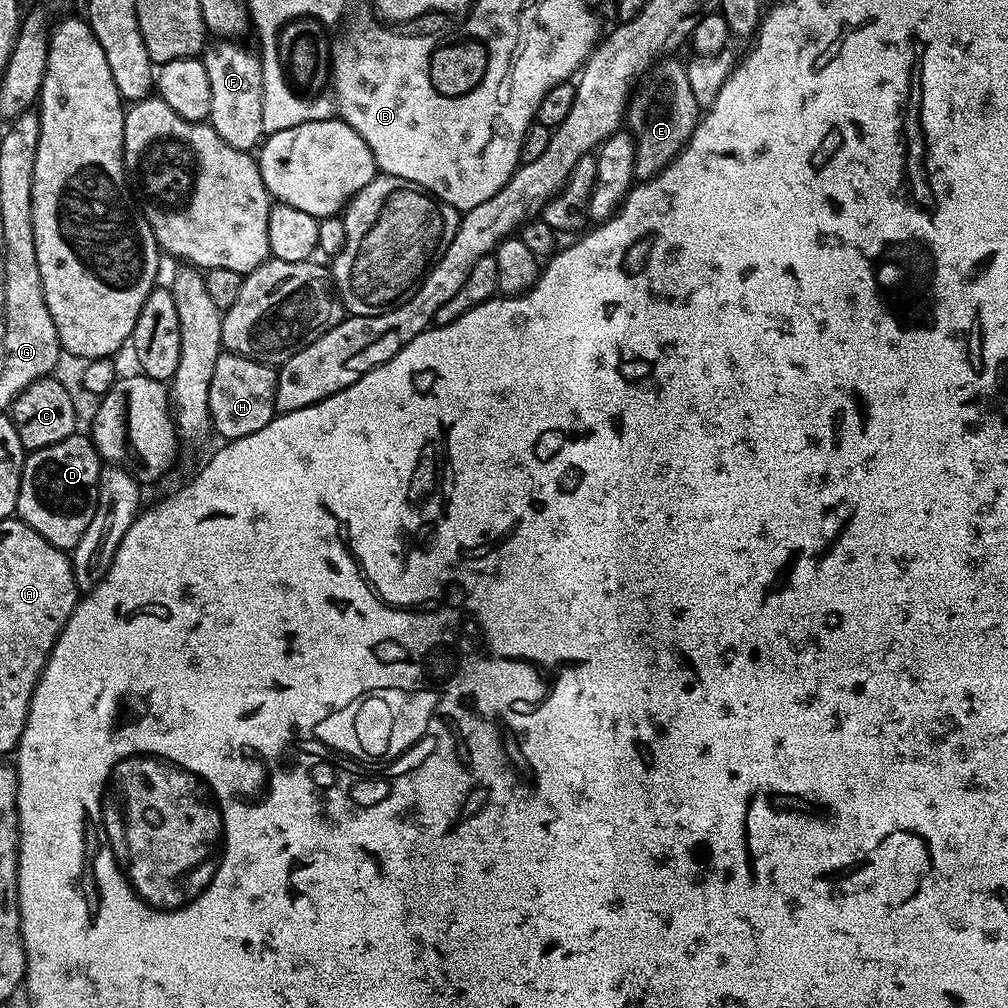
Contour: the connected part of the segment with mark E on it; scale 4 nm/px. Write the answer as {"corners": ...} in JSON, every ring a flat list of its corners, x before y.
{"corners":[[664,58,653,63,637,83,626,109,626,128,636,144,634,177,637,181,654,178,686,145,700,123,702,104,696,101,688,68,676,58]]}

